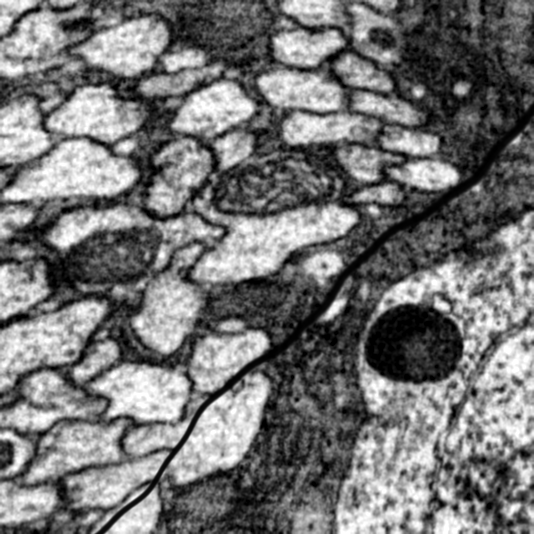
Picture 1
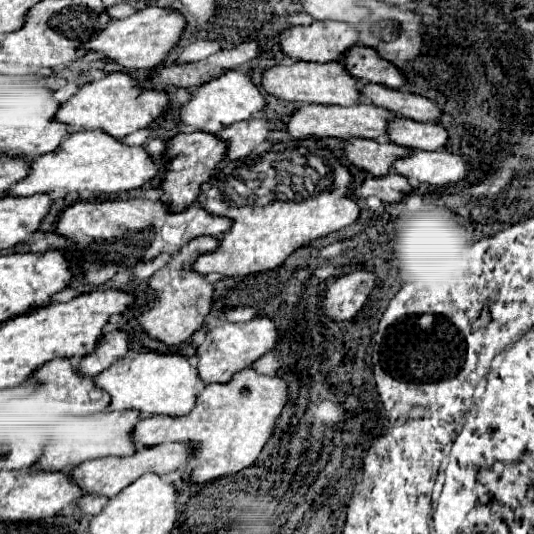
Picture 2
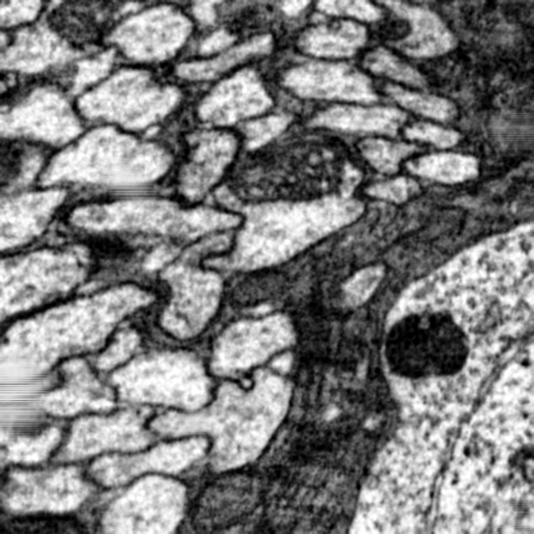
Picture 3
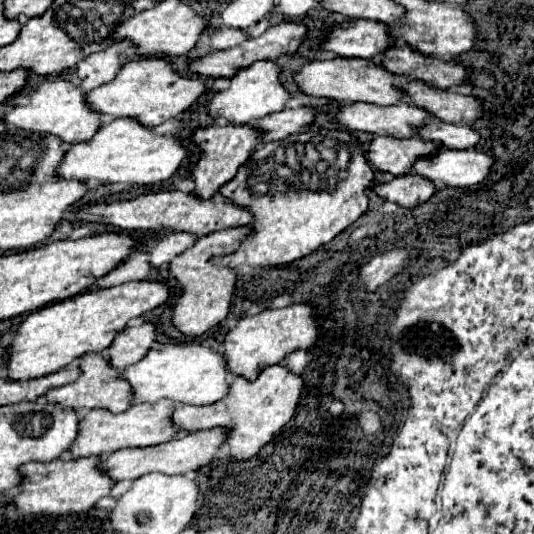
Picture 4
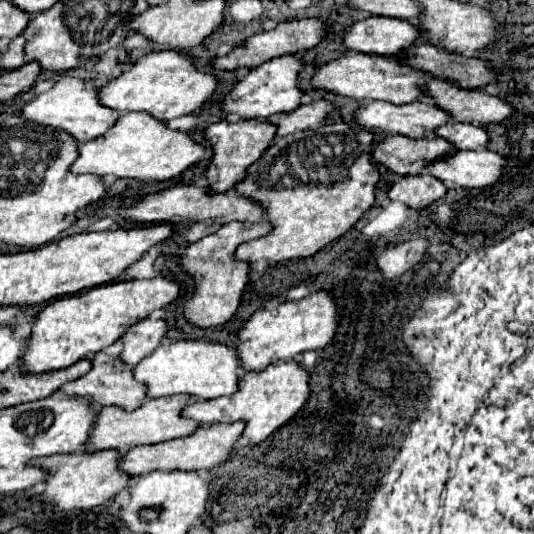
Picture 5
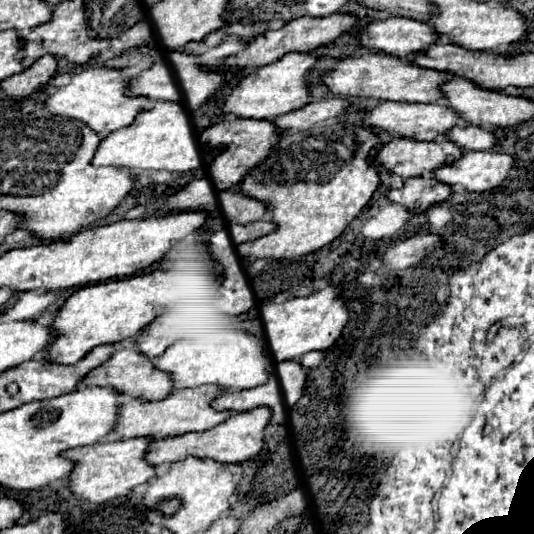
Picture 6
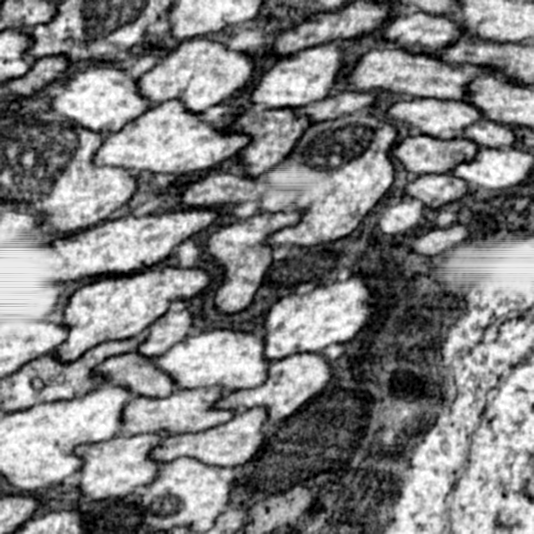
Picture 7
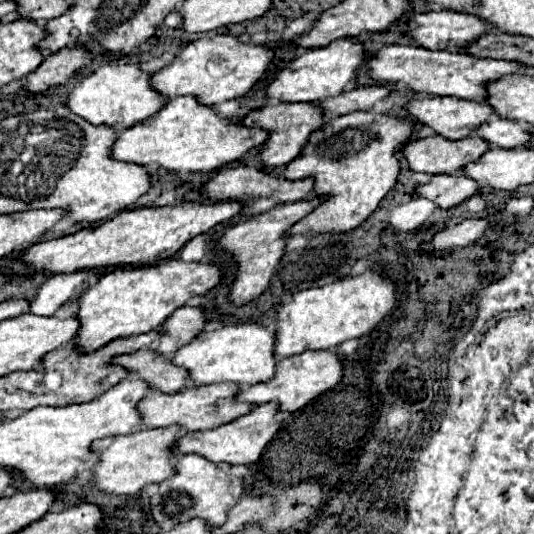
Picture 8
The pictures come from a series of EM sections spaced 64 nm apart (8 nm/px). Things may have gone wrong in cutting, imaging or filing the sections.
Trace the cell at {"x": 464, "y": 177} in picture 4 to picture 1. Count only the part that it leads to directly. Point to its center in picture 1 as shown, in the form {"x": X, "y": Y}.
{"x": 423, "y": 175}

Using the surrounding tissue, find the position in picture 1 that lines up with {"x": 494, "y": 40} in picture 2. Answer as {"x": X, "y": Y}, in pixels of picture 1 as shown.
{"x": 501, "y": 47}

